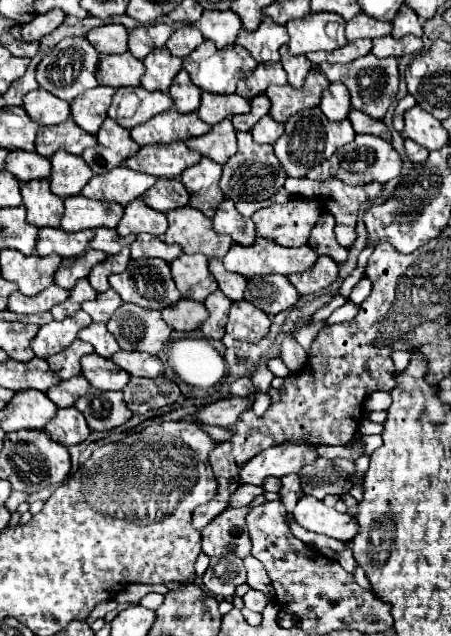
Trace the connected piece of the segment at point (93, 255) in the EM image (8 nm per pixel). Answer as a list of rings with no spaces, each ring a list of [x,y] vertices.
[[[88,249],[82,255],[72,257],[72,259],[62,259],[60,267],[56,269],[54,283],[64,289],[72,289],[76,285],[76,281],[88,277],[90,269],[94,265],[98,265],[100,261],[104,261],[104,253],[94,251],[94,249]]]

